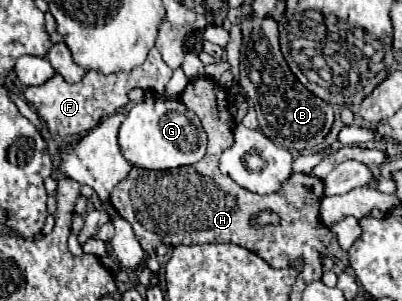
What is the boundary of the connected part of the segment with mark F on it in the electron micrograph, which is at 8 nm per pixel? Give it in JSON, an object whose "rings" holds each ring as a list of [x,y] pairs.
{"rings":[[[153,48],[147,56],[147,60],[133,68],[131,72],[117,72],[117,74],[109,74],[103,76],[95,70],[89,70],[81,82],[77,84],[69,84],[63,80],[61,74],[55,74],[51,80],[47,80],[41,86],[29,86],[23,90],[23,96],[29,104],[33,104],[33,108],[37,110],[37,114],[43,118],[45,128],[51,134],[59,134],[61,138],[67,136],[75,136],[75,134],[85,134],[91,128],[95,128],[103,118],[119,112],[121,108],[125,108],[125,104],[129,102],[127,92],[133,88],[143,88],[143,90],[157,90],[163,92],[169,78],[171,78],[173,70],[163,62],[161,54],[157,48]]]}

